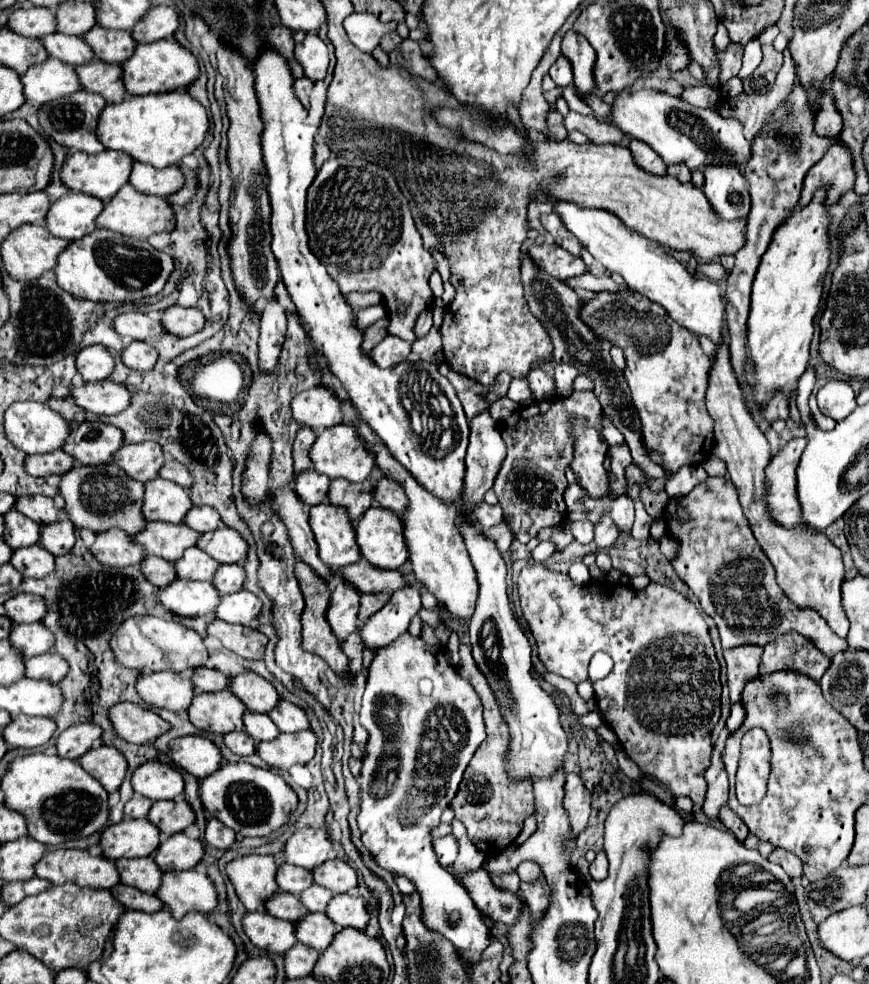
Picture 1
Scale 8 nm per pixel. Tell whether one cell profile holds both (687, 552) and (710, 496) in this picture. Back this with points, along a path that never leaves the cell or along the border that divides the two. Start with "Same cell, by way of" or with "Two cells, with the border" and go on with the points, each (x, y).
Same cell, by way of (683, 531), (694, 524)

